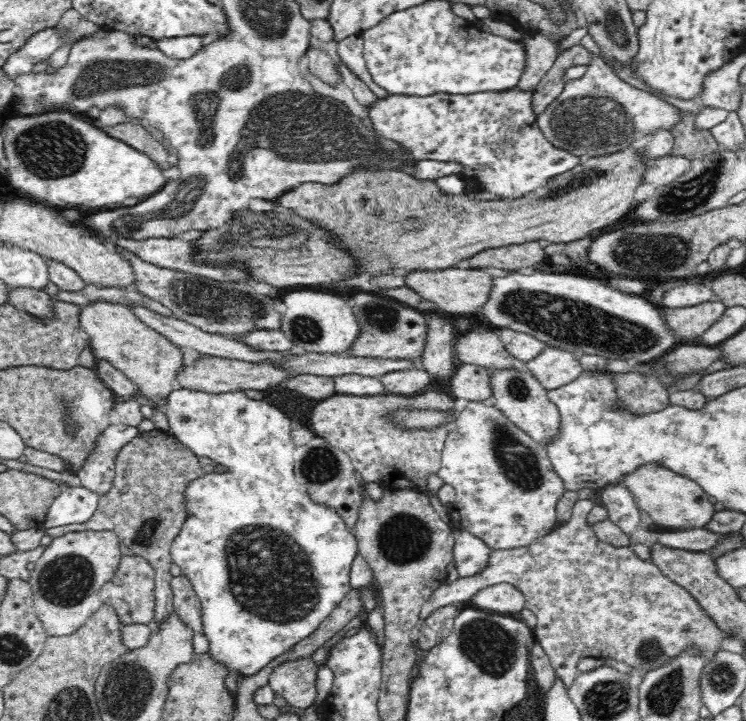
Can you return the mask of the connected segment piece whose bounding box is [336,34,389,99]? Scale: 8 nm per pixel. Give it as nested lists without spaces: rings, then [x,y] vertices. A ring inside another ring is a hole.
[[[360,34],[350,35],[342,40],[336,41],[336,52],[344,63],[360,80],[368,86],[368,89],[375,93],[378,98],[389,97],[387,90],[382,90],[371,77],[366,59],[363,57],[363,38]]]

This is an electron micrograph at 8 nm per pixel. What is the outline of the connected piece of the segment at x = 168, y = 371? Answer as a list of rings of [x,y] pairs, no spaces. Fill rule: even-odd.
[[[98,302],[98,304],[88,304],[82,307],[80,327],[88,333],[90,347],[96,360],[104,360],[120,370],[136,386],[137,394],[150,400],[155,411],[165,411],[169,396],[174,391],[172,381],[184,365],[184,350],[181,347],[178,347],[174,341],[170,341],[160,331],[148,326],[148,323],[142,321],[130,307],[121,304]]]

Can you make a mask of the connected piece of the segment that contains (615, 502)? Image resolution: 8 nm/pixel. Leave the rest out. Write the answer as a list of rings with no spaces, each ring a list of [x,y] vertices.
[[[608,486],[599,491],[602,506],[608,513],[608,519],[617,524],[624,532],[630,533],[638,528],[642,516],[640,507],[626,486]]]

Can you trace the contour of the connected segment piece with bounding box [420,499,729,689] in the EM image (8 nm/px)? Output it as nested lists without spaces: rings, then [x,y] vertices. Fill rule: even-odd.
[[[578,500],[574,505],[572,516],[568,521],[560,524],[556,528],[549,532],[548,534],[541,536],[539,539],[534,540],[533,543],[527,544],[523,547],[509,548],[509,549],[491,549],[488,560],[486,561],[485,567],[478,573],[472,576],[459,577],[453,582],[444,582],[437,588],[430,596],[426,599],[423,604],[422,612],[420,612],[421,621],[423,621],[427,616],[430,616],[432,612],[436,609],[456,604],[456,602],[466,602],[470,601],[472,596],[476,594],[481,588],[500,583],[513,584],[520,592],[524,593],[526,597],[526,608],[532,610],[537,618],[537,628],[533,631],[535,635],[536,642],[538,642],[544,649],[544,652],[548,655],[552,666],[555,668],[555,673],[557,678],[562,681],[564,688],[569,689],[576,678],[578,673],[577,664],[580,659],[584,657],[594,657],[597,659],[614,658],[614,660],[619,660],[620,662],[626,662],[630,666],[633,666],[633,672],[637,674],[643,674],[644,671],[658,668],[661,664],[668,662],[671,658],[674,658],[683,651],[688,645],[696,645],[696,647],[706,646],[706,651],[704,657],[706,661],[711,659],[711,656],[718,650],[721,649],[725,644],[722,642],[724,638],[728,640],[729,636],[723,634],[723,632],[716,627],[716,624],[712,619],[708,619],[702,607],[696,602],[696,599],[685,589],[678,584],[674,584],[665,573],[660,572],[659,567],[652,560],[643,560],[636,556],[636,553],[630,549],[630,547],[616,548],[607,542],[601,541],[594,532],[594,529],[587,523],[587,518],[590,510],[596,506],[596,502],[591,500]]]

